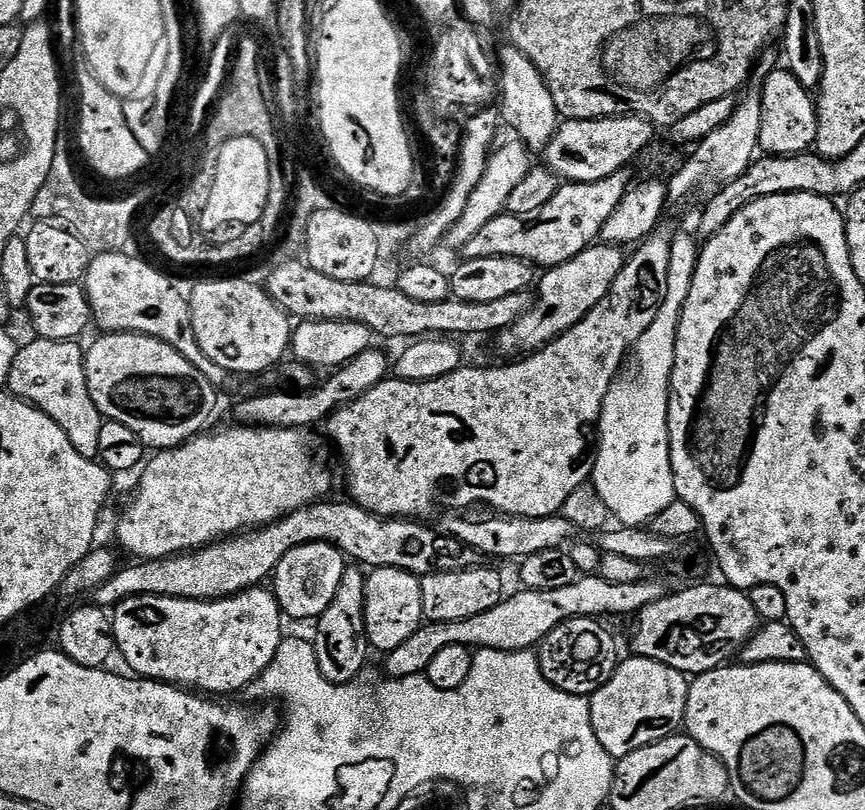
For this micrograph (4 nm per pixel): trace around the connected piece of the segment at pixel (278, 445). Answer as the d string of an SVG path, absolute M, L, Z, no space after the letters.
M239 422L233 423L233 428L220 428L217 432L213 430L205 431L203 434L193 436L191 440L180 444L176 448L166 448L155 453L156 456L143 465L144 473L140 476L140 485L136 488L136 497L132 500L132 505L124 512L124 517L120 520L120 525L116 528L116 536L120 539L120 544L128 552L133 552L133 557L140 560L161 560L164 556L176 556L182 552L191 552L193 548L205 548L208 544L214 544L218 540L225 539L233 534L239 534L245 530L255 530L263 528L265 524L273 524L275 520L280 520L286 514L304 507L306 504L315 504L323 501L324 496L332 488L332 476L320 464L312 461L310 453L304 449L304 440L299 431L295 428L258 428L255 426L245 426Z

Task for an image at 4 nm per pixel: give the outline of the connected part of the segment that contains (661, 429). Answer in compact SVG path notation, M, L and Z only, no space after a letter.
M624 364L603 398L590 482L609 513L625 527L651 523L677 497L669 454L669 386L660 384L660 370L636 370Z

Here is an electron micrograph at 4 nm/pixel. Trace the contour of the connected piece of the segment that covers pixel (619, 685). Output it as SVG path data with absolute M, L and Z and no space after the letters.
M633 655L631 659L621 659L617 663L616 669L612 671L612 677L605 680L600 688L592 693L588 705L594 734L600 745L613 758L625 756L634 750L656 744L659 740L666 740L669 736L679 733L684 722L684 711L688 701L690 680L683 672L645 656Z

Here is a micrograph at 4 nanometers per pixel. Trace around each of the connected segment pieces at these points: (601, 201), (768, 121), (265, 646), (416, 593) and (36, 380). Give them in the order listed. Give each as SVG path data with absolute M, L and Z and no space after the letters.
M627 171L610 174L610 178L602 178L598 182L589 184L574 184L564 182L544 206L540 206L533 213L514 216L501 214L495 216L470 242L466 242L462 249L464 260L474 258L518 258L526 260L541 269L556 268L562 262L570 262L578 254L600 240L600 232L606 222L614 214L618 202L630 187Z
M777 68L762 82L760 93L762 122L757 147L770 156L805 153L813 145L817 128L815 99L809 89L789 69Z
M257 586L216 600L126 598L111 613L116 648L137 677L187 686L204 694L240 692L255 681L280 649L280 604L266 589Z
M374 568L366 577L363 635L380 654L387 654L422 625L424 611L420 577L401 568Z
M32 338L28 345L17 351L14 362L10 366L8 375L7 391L29 404L36 405L40 411L48 415L58 427L67 433L70 442L83 456L92 458L99 450L99 431L105 421L102 419L98 406L94 406L92 395L88 389L88 375L84 369L84 357L86 355L83 347L79 348L76 340L42 340Z

